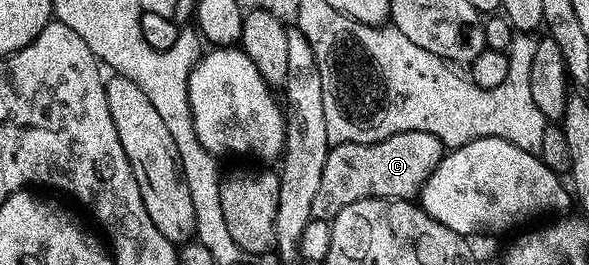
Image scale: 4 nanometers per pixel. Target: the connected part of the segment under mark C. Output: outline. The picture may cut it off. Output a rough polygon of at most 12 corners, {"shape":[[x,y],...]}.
{"shape":[[422,131],[330,146],[313,218],[412,200],[439,165]]}

